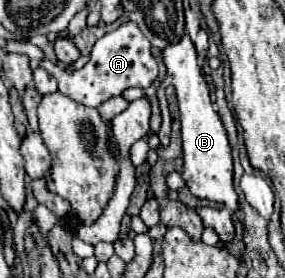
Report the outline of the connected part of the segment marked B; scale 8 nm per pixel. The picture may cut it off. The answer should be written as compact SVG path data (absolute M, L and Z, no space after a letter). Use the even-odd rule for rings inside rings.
M186 33L180 39L180 43L168 45L162 55L164 55L164 65L168 69L168 75L158 87L158 101L160 101L162 119L160 131L157 134L160 144L167 146L170 140L172 118L166 98L166 87L174 85L176 97L178 97L178 107L180 107L180 117L182 117L182 149L184 149L182 177L188 183L188 189L192 191L194 197L224 201L226 211L200 211L200 217L204 221L204 227L214 229L218 233L218 237L222 239L222 243L226 243L232 239L232 233L234 233L232 213L238 207L238 195L236 195L234 183L232 183L232 149L228 145L226 129L224 129L220 115L216 113L216 109L210 101L208 83L204 79L202 67L198 65L198 55L196 55L194 43L190 41L190 35ZM208 177L214 177L214 179L212 179L212 183L206 185ZM216 179L218 179L218 183L216 183Z

